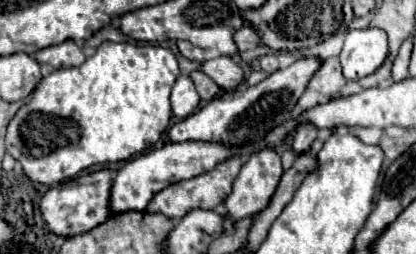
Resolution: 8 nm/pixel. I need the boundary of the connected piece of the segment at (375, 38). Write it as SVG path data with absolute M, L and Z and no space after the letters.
M378 29L348 31L340 53L340 63L346 79L362 79L372 75L386 59L386 33Z

